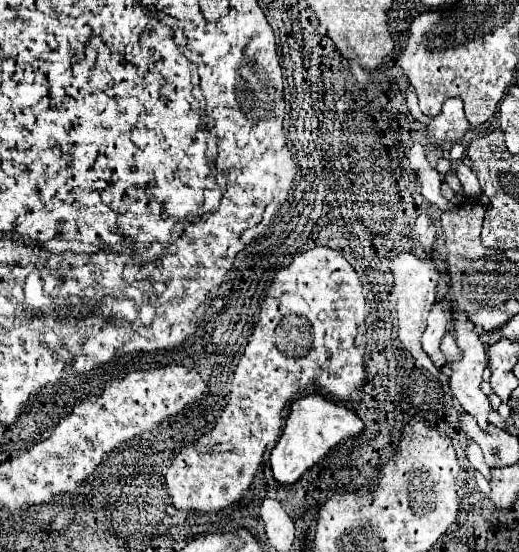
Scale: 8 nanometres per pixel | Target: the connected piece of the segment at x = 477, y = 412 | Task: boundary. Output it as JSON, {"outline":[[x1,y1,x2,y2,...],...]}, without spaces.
{"outline":[[454,312,454,332,456,332,456,342,458,346,462,348,464,356,460,362,452,362,450,368,452,368,452,376,450,376,450,388,452,388,452,394,454,398,462,404,462,408,466,410,466,414,470,414,480,426,488,426,488,412,492,410,490,408,490,400,484,392,480,392,480,384,482,384,482,372,486,368,486,350,484,350,484,344,480,342,480,336,476,334,472,322,466,318,466,314,462,312]]}

